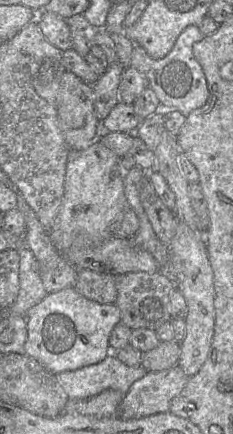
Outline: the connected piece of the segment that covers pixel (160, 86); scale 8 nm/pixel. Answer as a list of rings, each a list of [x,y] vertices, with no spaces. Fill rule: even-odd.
[[[197,25],[188,26],[178,36],[172,50],[161,59],[150,57],[141,46],[134,44],[130,66],[146,76],[148,86],[156,93],[163,110],[178,110],[187,116],[207,101],[207,81],[201,65],[193,55],[194,43],[203,37]]]

